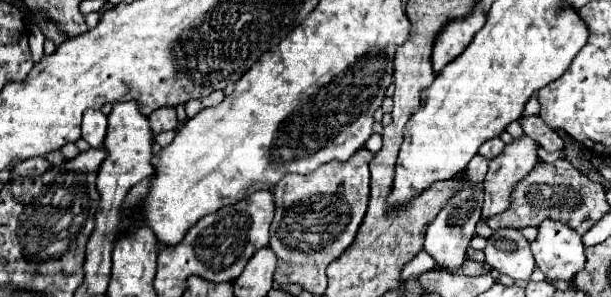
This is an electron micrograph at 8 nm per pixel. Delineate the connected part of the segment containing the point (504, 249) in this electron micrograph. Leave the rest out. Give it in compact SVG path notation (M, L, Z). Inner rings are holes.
M499 229L487 241L485 247L487 263L513 279L529 281L535 261L527 239L517 229Z

